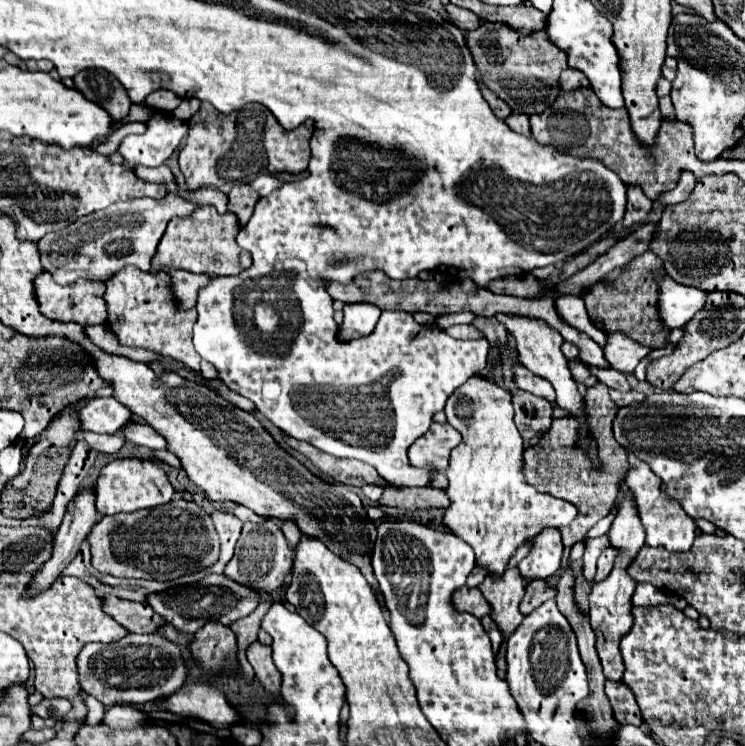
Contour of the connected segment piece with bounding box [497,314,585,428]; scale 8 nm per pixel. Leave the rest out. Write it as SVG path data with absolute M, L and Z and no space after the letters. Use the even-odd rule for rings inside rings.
M497 314L497 320L513 334L515 342L517 342L517 352L519 352L519 362L531 370L533 374L549 380L557 392L557 406L569 410L571 416L575 416L579 422L581 422L581 428L585 428L585 414L583 414L583 398L577 390L577 384L575 380L571 378L571 372L569 372L569 366L567 366L567 358L563 356L561 352L561 344L563 344L563 338L561 334L551 328L547 322L539 320L539 318L529 318L529 316L521 316L521 314L515 314L515 316L509 316L509 314Z

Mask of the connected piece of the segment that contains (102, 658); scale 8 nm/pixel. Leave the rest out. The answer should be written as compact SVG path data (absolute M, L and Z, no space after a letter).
M127 634L123 640L111 642L111 644L91 642L81 650L81 654L77 658L77 666L79 666L79 682L81 682L83 692L95 696L105 706L145 704L145 702L153 702L157 698L169 696L185 684L185 678L189 674L189 666L185 662L185 658L181 656L179 648L171 640L167 640L159 634Z

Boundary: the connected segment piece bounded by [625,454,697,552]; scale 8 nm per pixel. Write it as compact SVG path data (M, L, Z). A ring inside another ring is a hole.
M629 454L629 472L627 472L627 488L635 496L637 508L639 508L639 518L645 526L647 532L647 546L663 546L669 552L689 552L693 546L693 540L697 536L697 526L695 520L683 514L675 502L671 502L663 492L661 492L661 482L653 474L653 470L647 466L647 462L641 462L635 458L635 454Z

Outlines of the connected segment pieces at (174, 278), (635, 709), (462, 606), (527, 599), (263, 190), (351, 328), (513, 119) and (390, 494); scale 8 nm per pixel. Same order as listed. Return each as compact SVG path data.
M161 268L171 276L171 294L179 310L189 310L195 306L195 294L203 282L207 282L209 276L205 274L191 274L185 270L171 270L171 268Z
M607 682L605 692L611 700L613 714L619 724L633 724L639 728L643 726L643 718L639 714L639 706L635 702L635 696L631 694L631 690L627 690L627 686L623 682Z
M463 586L463 588L455 590L453 596L451 596L451 604L455 606L457 612L469 612L469 614L473 614L477 618L483 618L483 616L489 614L489 608L487 608L485 602L487 600L481 596L479 588Z
M533 580L525 586L525 596L521 600L521 612L527 616L531 614L535 608L539 608L543 602L555 598L557 590L553 586L549 586L545 580Z
M259 174L251 186L253 186L261 196L267 196L267 194L271 194L273 190L277 190L277 188L283 186L283 184L285 184L283 180L275 178L275 176L271 176L271 174Z
M345 304L343 314L345 314L345 320L339 326L337 338L341 342L349 342L355 338L369 336L375 330L381 310L377 306L367 306L367 304Z
M511 114L507 118L507 124L513 132L517 134L523 134L523 136L531 136L531 128L529 128L529 116L527 114Z
M387 486L383 490L383 496L379 498L381 506L395 506L403 510L429 510L429 508L445 508L447 494L443 490L437 490L433 486L427 488L395 488Z

